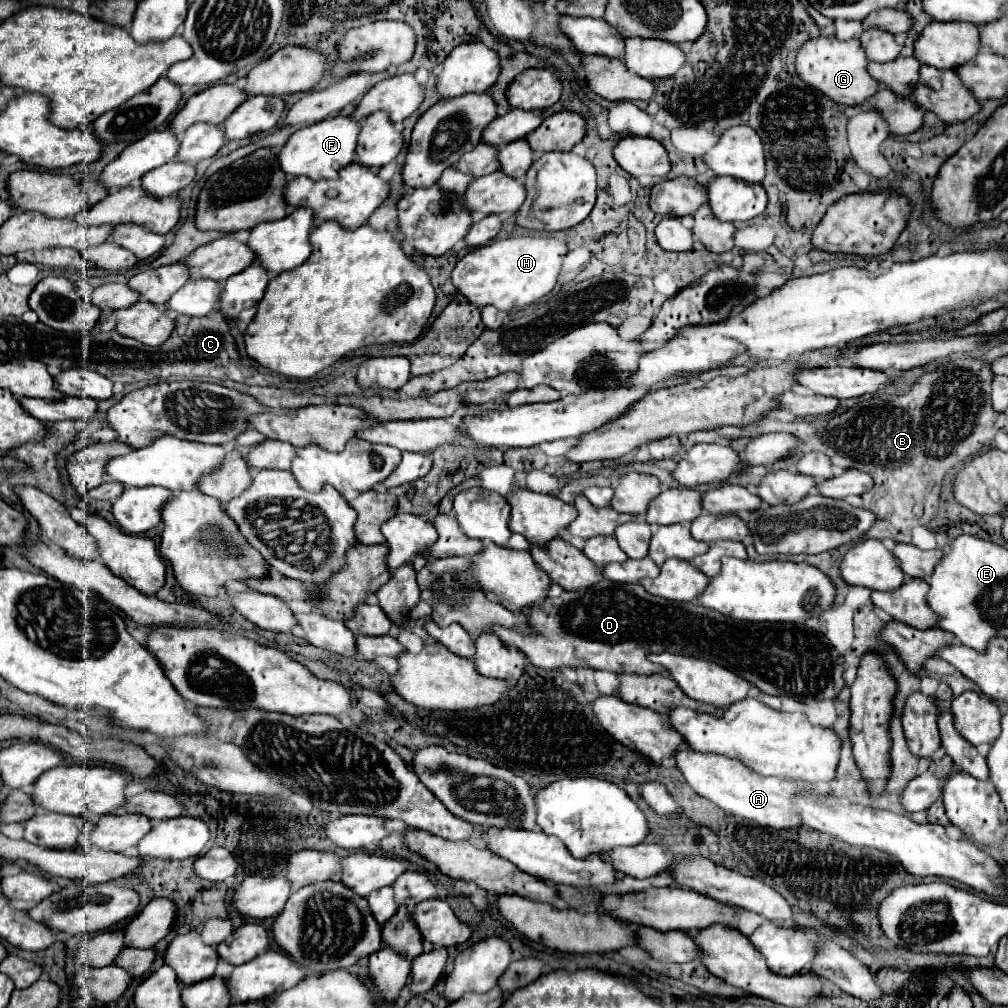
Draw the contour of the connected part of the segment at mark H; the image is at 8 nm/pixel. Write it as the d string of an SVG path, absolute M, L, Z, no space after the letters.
M508 236L504 240L494 240L486 246L472 248L462 260L458 260L452 272L452 282L456 290L474 306L484 308L492 304L498 310L508 312L540 300L556 286L566 252L566 240L556 236Z

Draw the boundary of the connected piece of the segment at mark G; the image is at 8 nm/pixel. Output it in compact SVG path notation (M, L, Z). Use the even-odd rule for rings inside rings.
M836 36L808 40L796 58L796 72L806 84L846 106L860 106L878 92L878 80L868 74L868 58L856 38L848 42L842 42Z

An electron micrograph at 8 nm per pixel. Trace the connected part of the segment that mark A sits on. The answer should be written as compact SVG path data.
M690 748L676 750L674 766L682 774L686 784L698 796L712 800L726 814L742 816L742 818L758 822L762 826L770 824L772 828L796 828L796 826L800 826L800 818L796 818L796 810L792 806L792 796L796 794L796 784L792 784L788 780L762 776L736 758L694 752Z

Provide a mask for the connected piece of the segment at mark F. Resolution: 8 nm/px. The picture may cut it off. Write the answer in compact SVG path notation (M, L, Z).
M336 116L312 126L296 130L282 152L278 154L280 168L290 176L308 176L308 178L338 178L338 172L354 160L358 134L362 124L350 116Z

